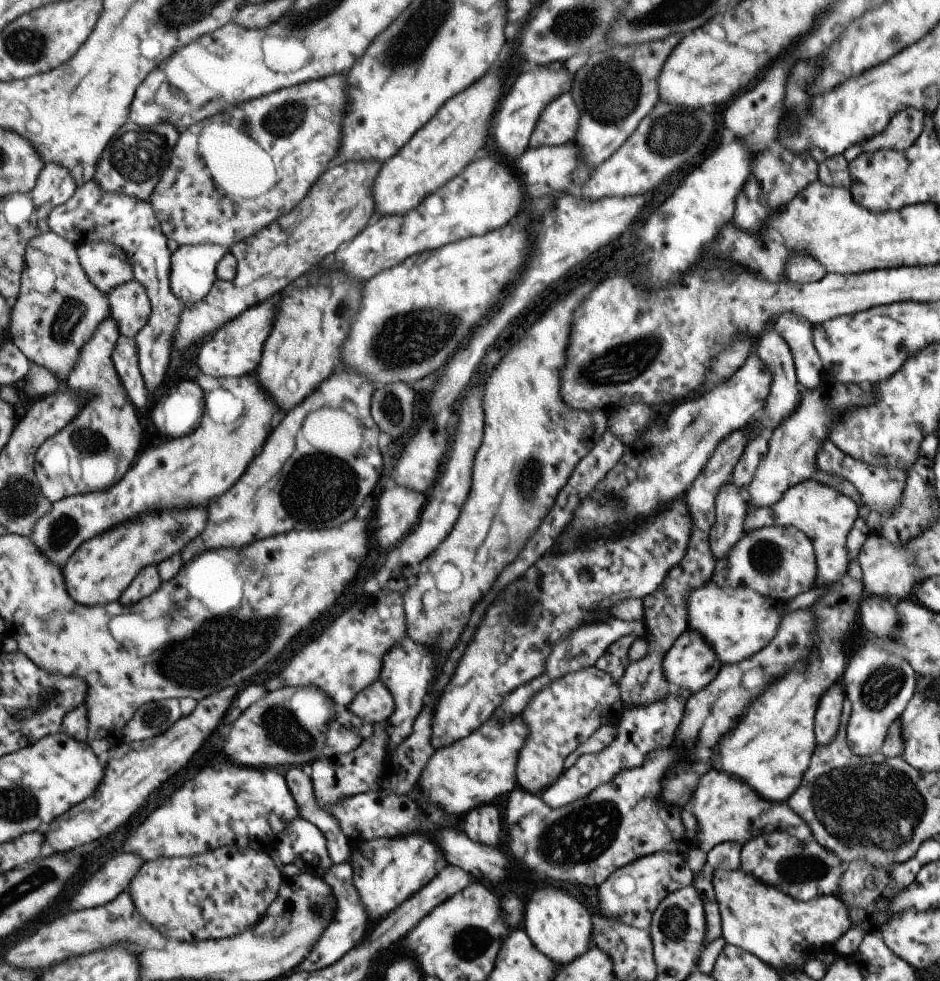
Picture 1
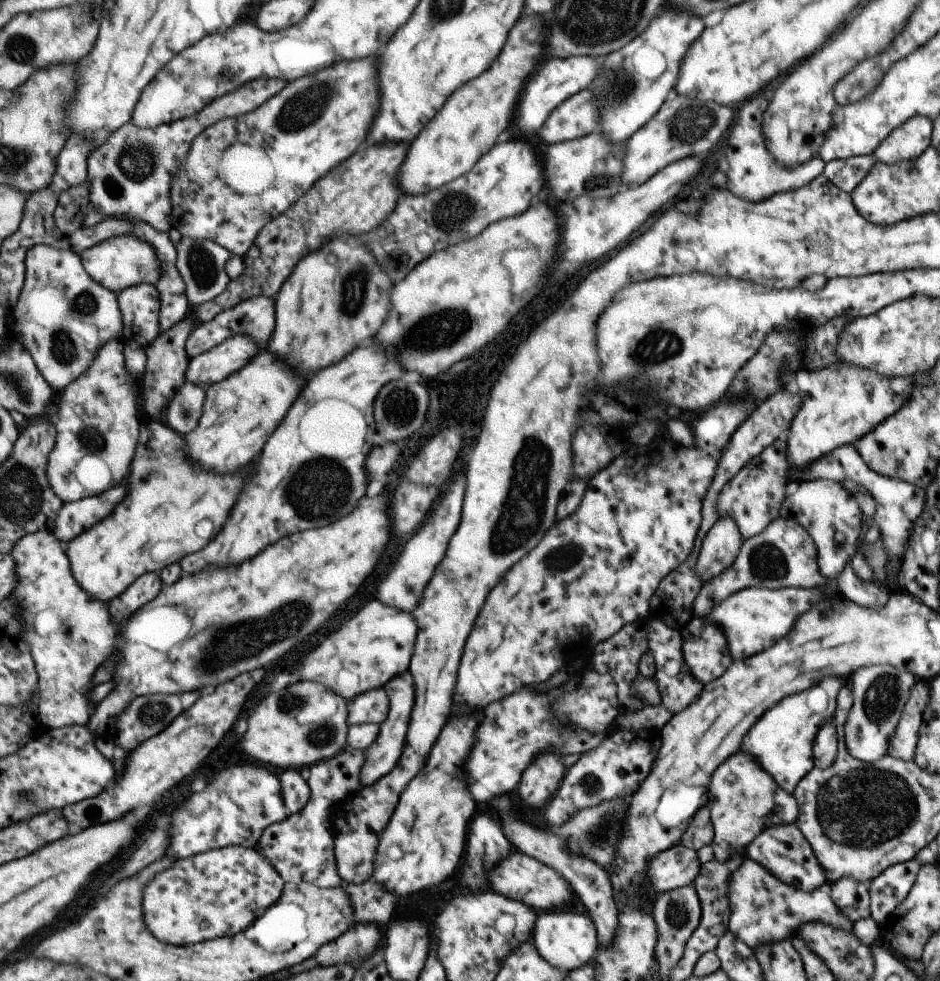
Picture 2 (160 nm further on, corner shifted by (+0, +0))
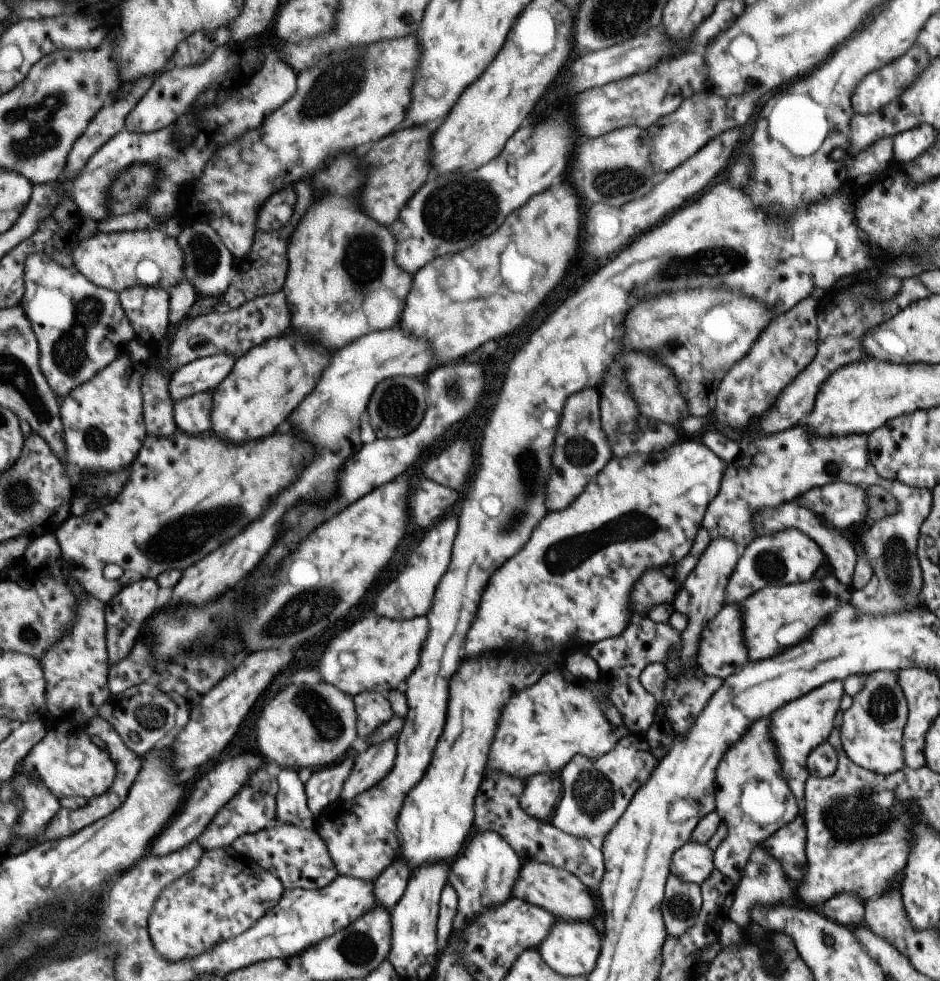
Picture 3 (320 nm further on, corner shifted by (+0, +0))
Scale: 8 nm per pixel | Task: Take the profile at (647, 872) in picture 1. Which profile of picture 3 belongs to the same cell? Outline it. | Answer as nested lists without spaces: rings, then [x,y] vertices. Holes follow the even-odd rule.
[[[689,840],[673,853],[669,873],[686,883],[700,885],[714,869],[712,854],[707,843],[699,844]]]

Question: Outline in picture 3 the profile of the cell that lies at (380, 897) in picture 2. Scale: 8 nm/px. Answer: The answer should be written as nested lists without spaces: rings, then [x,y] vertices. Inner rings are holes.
[[[393,859],[375,881],[374,893],[377,906],[381,905],[392,910],[393,905],[401,898],[410,875],[410,866],[405,861]]]

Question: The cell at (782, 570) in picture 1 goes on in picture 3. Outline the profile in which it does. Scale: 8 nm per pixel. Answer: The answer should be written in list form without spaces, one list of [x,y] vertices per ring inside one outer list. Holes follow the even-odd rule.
[[[783,529],[772,535],[755,537],[739,555],[724,590],[724,604],[740,603],[765,587],[805,582],[824,567],[825,556],[814,540],[797,529]]]

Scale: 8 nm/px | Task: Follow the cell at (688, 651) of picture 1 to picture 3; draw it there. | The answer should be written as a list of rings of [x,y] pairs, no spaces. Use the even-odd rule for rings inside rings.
[[[727,603],[721,610],[707,621],[701,629],[696,654],[696,665],[699,672],[705,675],[727,678],[735,671],[739,670],[742,664],[748,660],[746,644],[742,635],[742,614],[740,613],[740,603]]]

